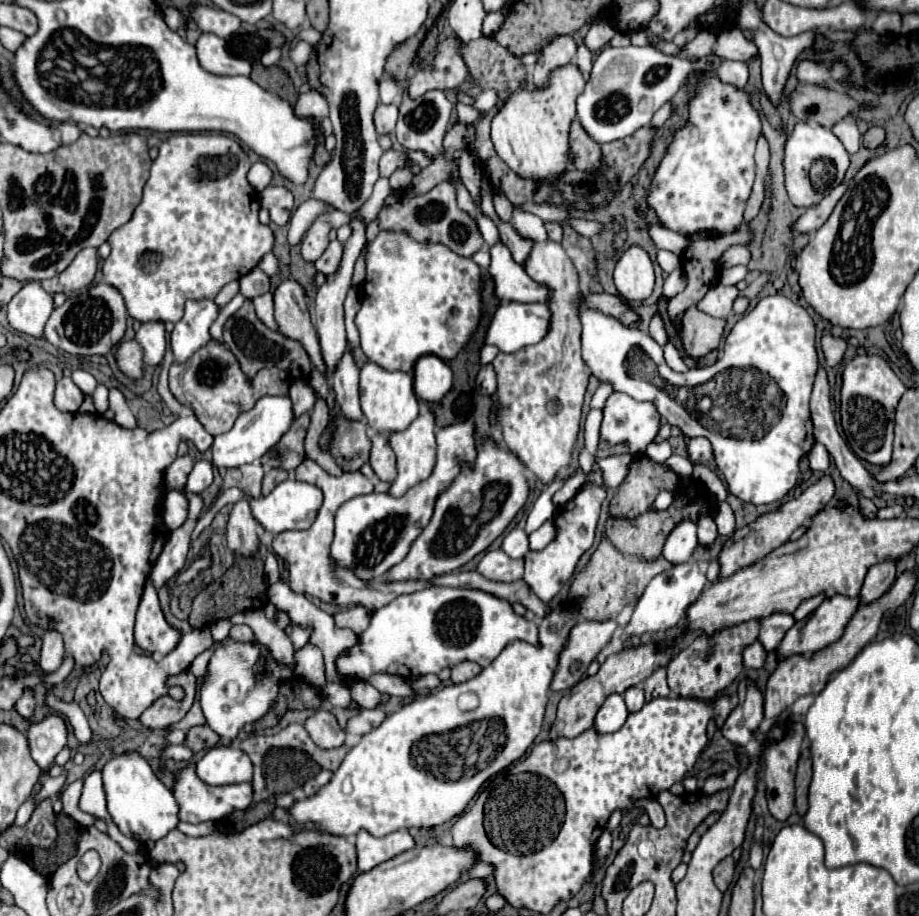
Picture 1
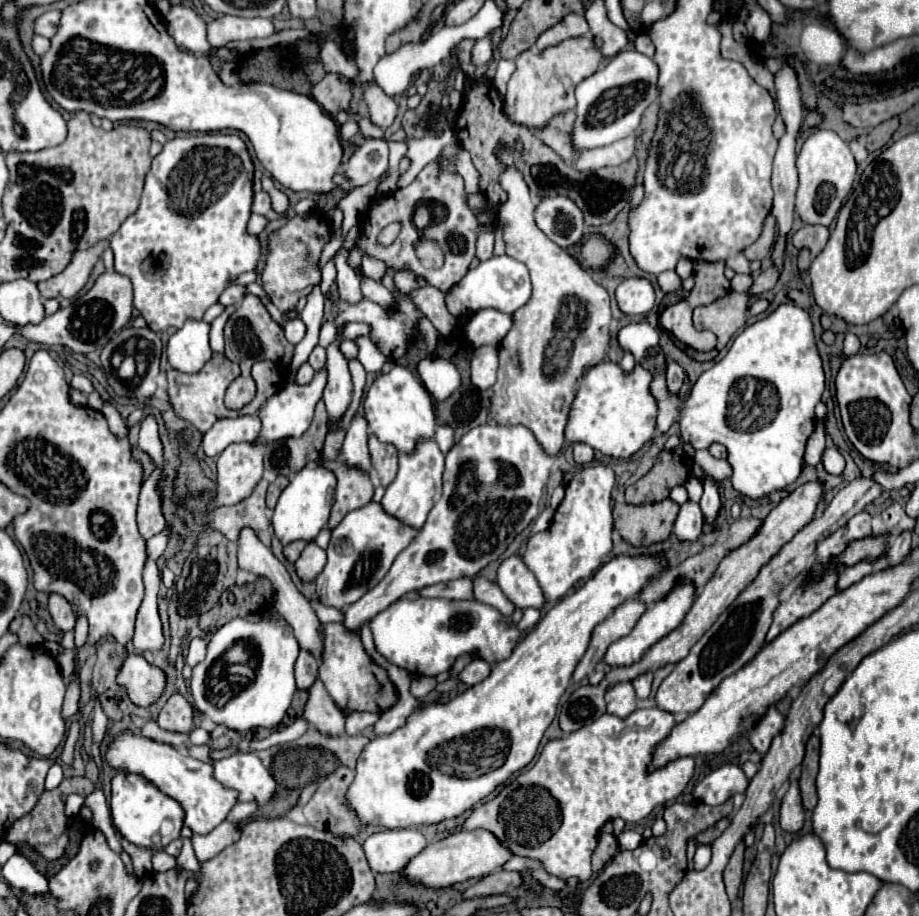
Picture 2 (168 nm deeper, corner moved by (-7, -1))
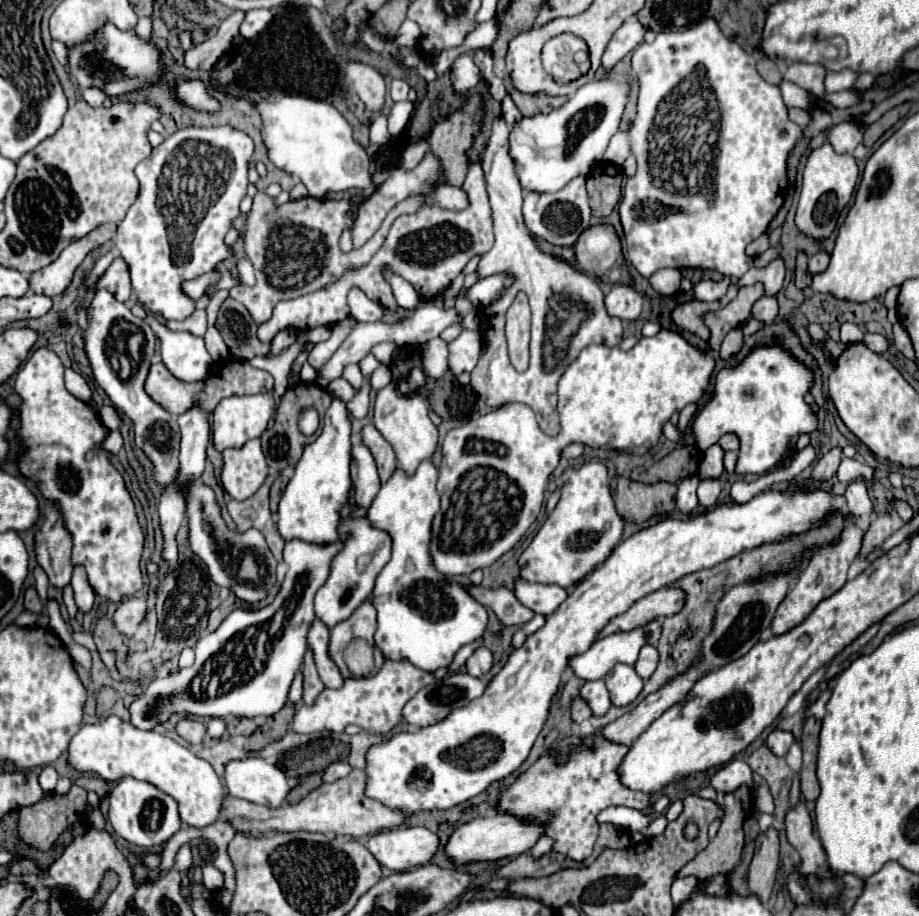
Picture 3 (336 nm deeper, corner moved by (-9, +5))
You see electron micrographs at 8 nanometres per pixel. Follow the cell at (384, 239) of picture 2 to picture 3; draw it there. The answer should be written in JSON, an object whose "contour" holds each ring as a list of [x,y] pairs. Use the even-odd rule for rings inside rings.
{"contour":[[[452,185],[436,187],[428,195],[412,195],[408,199],[400,201],[386,215],[382,227],[374,233],[374,237],[366,245],[344,253],[338,245],[338,239],[344,229],[352,229],[358,207],[366,199],[368,197],[360,197],[358,203],[350,203],[350,201],[332,201],[332,199],[322,201],[322,199],[314,199],[314,197],[304,197],[304,199],[288,201],[284,205],[276,205],[274,197],[270,197],[258,189],[258,193],[252,197],[252,209],[246,215],[246,225],[240,235],[244,241],[246,257],[252,261],[252,265],[256,269],[256,285],[254,287],[236,285],[230,289],[230,297],[240,301],[242,305],[246,305],[246,309],[250,311],[250,315],[256,323],[266,323],[272,317],[272,309],[276,307],[278,301],[296,299],[300,295],[318,291],[318,289],[338,281],[348,269],[364,267],[372,259],[372,255],[382,247],[382,243],[388,235],[388,229],[396,217],[416,213],[424,205],[440,205],[440,207],[452,209],[452,211],[460,211],[468,205],[466,193]]]}

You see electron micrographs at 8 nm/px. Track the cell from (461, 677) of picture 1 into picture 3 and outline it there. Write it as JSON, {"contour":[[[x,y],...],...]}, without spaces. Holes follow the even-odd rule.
{"contour":[[[480,647],[472,653],[472,657],[466,661],[466,671],[472,677],[482,677],[492,669],[492,653],[486,647]]]}

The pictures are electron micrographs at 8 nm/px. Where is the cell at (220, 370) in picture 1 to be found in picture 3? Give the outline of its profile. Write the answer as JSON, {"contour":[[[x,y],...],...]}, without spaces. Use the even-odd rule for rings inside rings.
{"contour":[[[230,359],[224,363],[214,365],[212,375],[208,375],[204,381],[198,383],[184,383],[172,377],[172,373],[162,365],[162,363],[152,363],[148,377],[144,381],[144,391],[156,401],[160,407],[168,409],[172,415],[180,415],[188,411],[194,403],[200,403],[208,413],[214,411],[214,407],[220,403],[220,399],[230,397],[230,395],[254,395],[254,393],[268,393],[272,391],[274,379],[270,373],[252,367],[247,361]]]}

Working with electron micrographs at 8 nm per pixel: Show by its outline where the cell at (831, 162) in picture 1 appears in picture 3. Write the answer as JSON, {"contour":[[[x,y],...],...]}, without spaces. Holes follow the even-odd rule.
{"contour":[[[822,143],[818,149],[814,149],[810,153],[806,167],[804,167],[804,185],[802,185],[800,201],[798,201],[798,209],[796,209],[796,227],[808,239],[824,241],[834,233],[840,213],[852,199],[852,193],[854,193],[854,187],[858,181],[858,173],[860,173],[860,169],[856,165],[856,159],[850,153],[844,153],[844,155],[834,153],[830,143]]]}

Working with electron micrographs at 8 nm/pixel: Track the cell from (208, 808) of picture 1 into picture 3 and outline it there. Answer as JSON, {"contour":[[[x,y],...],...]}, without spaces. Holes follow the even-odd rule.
{"contour":[[[110,715],[94,725],[82,725],[70,741],[66,761],[70,769],[78,773],[96,773],[104,781],[118,781],[130,775],[156,785],[160,791],[176,799],[178,813],[186,825],[206,827],[220,815],[224,797],[222,781],[208,761],[196,757],[170,737],[156,731],[140,731],[116,715]]]}

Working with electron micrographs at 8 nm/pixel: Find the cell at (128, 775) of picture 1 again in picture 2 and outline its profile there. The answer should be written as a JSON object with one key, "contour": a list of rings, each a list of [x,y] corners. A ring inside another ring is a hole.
{"contour":[[[118,771],[112,779],[112,795],[110,795],[110,811],[112,823],[120,835],[124,835],[130,843],[144,849],[164,849],[170,841],[180,837],[180,829],[184,825],[184,811],[176,799],[170,799],[154,783],[142,779],[140,775],[126,775],[126,771]]]}

